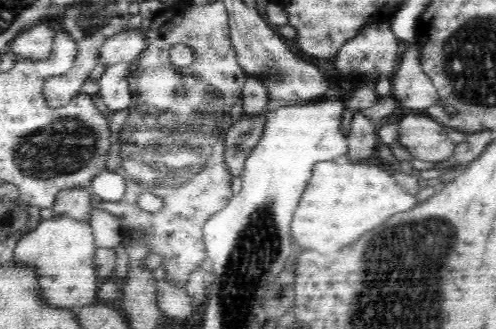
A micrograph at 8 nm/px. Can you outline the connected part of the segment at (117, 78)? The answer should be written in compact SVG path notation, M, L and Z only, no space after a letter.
M120 62L109 66L98 81L99 96L112 113L124 112L133 104L134 86L126 79L128 75L129 63Z

